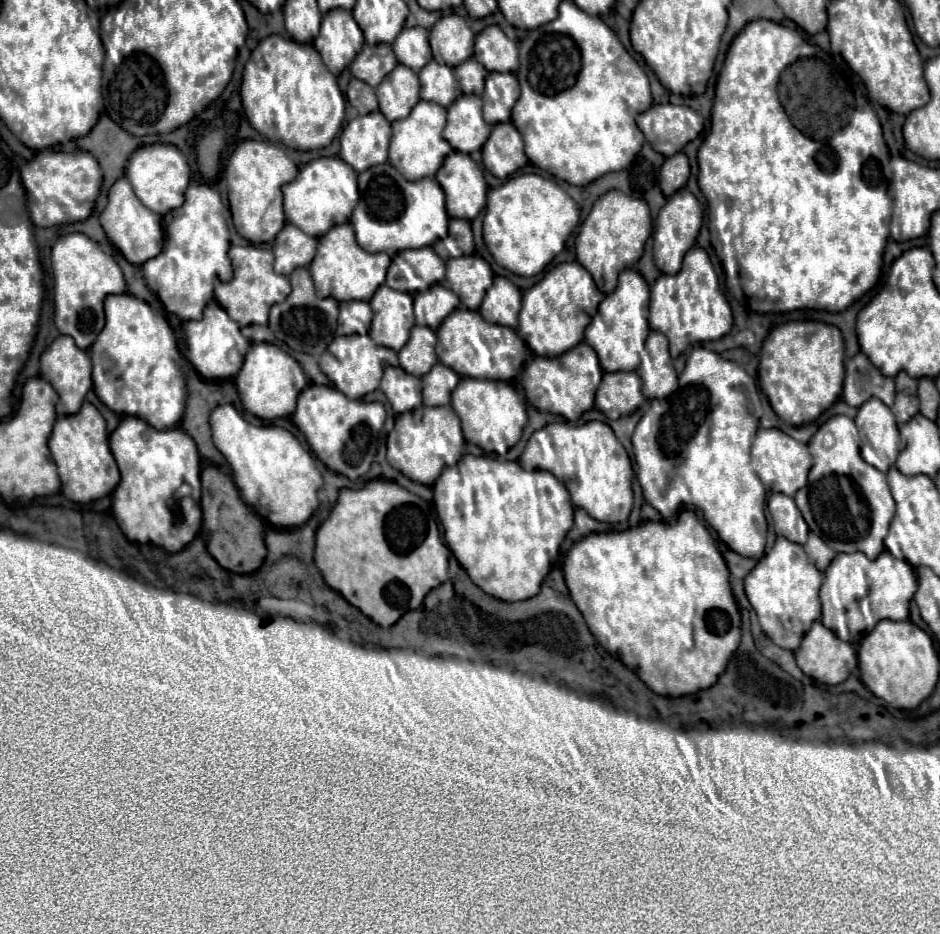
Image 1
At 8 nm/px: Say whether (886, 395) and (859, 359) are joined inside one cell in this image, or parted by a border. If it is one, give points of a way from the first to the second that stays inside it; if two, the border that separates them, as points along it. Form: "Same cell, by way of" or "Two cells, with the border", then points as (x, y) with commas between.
Same cell, by way of (866, 381)

